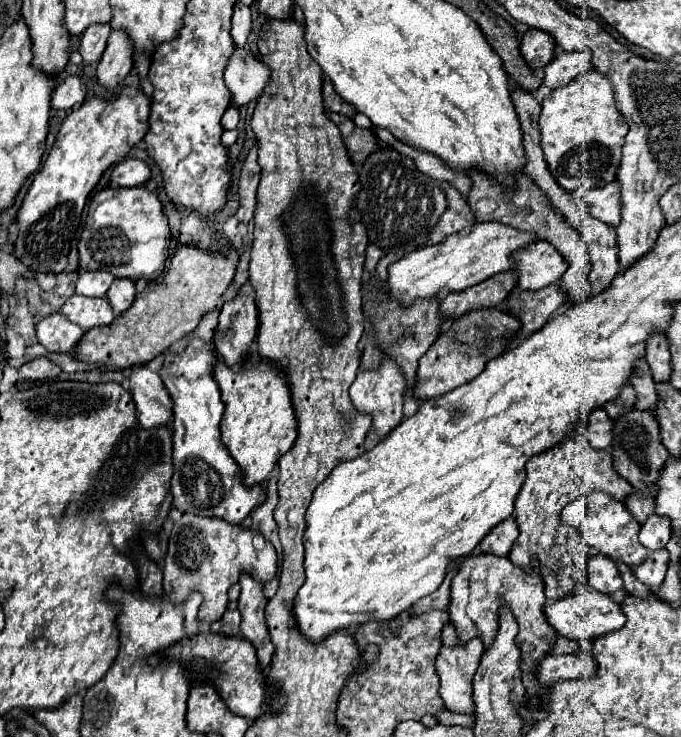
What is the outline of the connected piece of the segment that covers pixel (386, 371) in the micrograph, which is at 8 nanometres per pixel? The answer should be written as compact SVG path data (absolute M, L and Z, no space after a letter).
M383 358L379 368L359 372L349 392L351 392L353 406L359 412L365 412L373 418L371 430L377 432L379 438L383 438L403 420L403 412L401 412L401 408L403 408L403 390L405 390L405 380L403 380L401 368L391 358Z

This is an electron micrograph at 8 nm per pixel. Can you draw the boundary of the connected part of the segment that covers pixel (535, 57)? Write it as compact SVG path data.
M531 28L521 38L521 54L529 68L533 68L533 70L543 68L555 56L555 40L549 32Z

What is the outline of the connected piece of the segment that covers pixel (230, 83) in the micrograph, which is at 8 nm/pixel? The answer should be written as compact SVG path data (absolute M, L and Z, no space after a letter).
M235 46L225 66L225 84L233 94L235 106L245 106L263 94L269 68L247 48Z

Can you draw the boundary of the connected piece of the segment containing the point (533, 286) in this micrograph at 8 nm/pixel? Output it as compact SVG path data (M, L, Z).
M537 240L513 254L519 268L521 290L541 290L553 282L559 282L567 270L565 258L545 240Z

